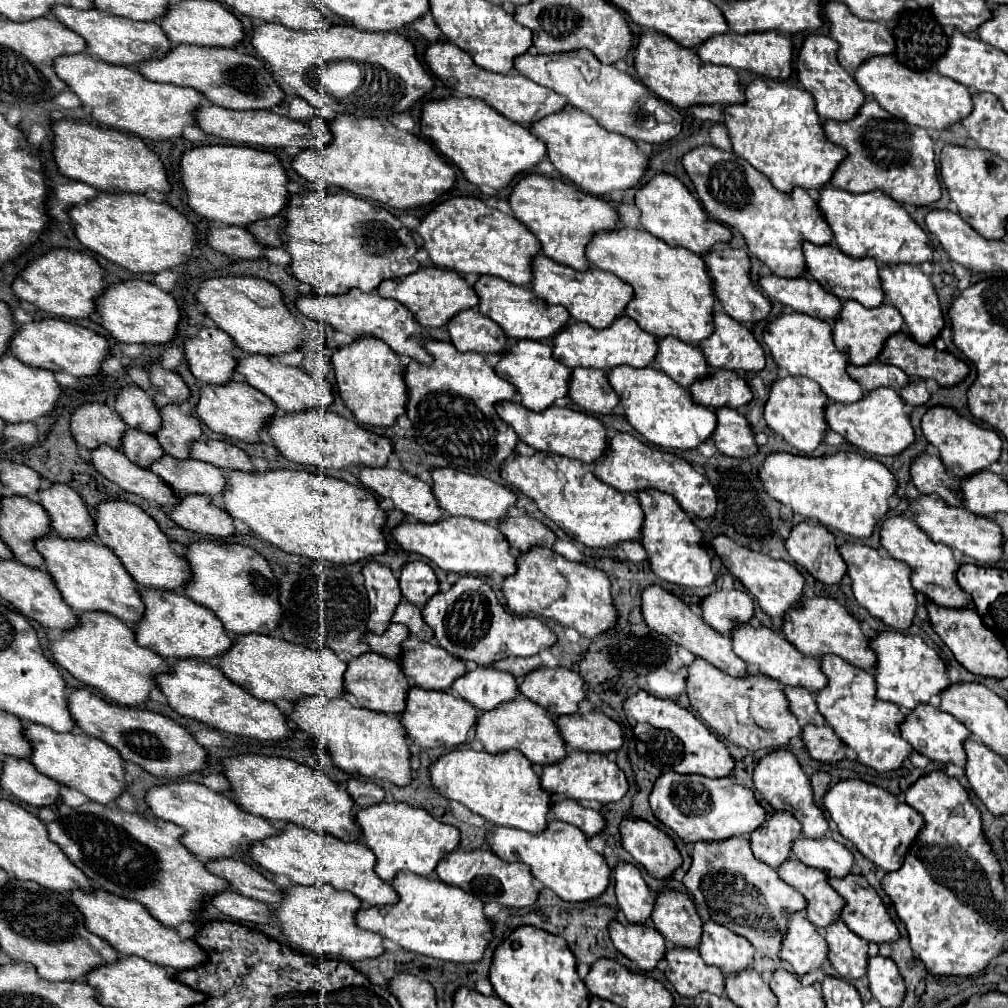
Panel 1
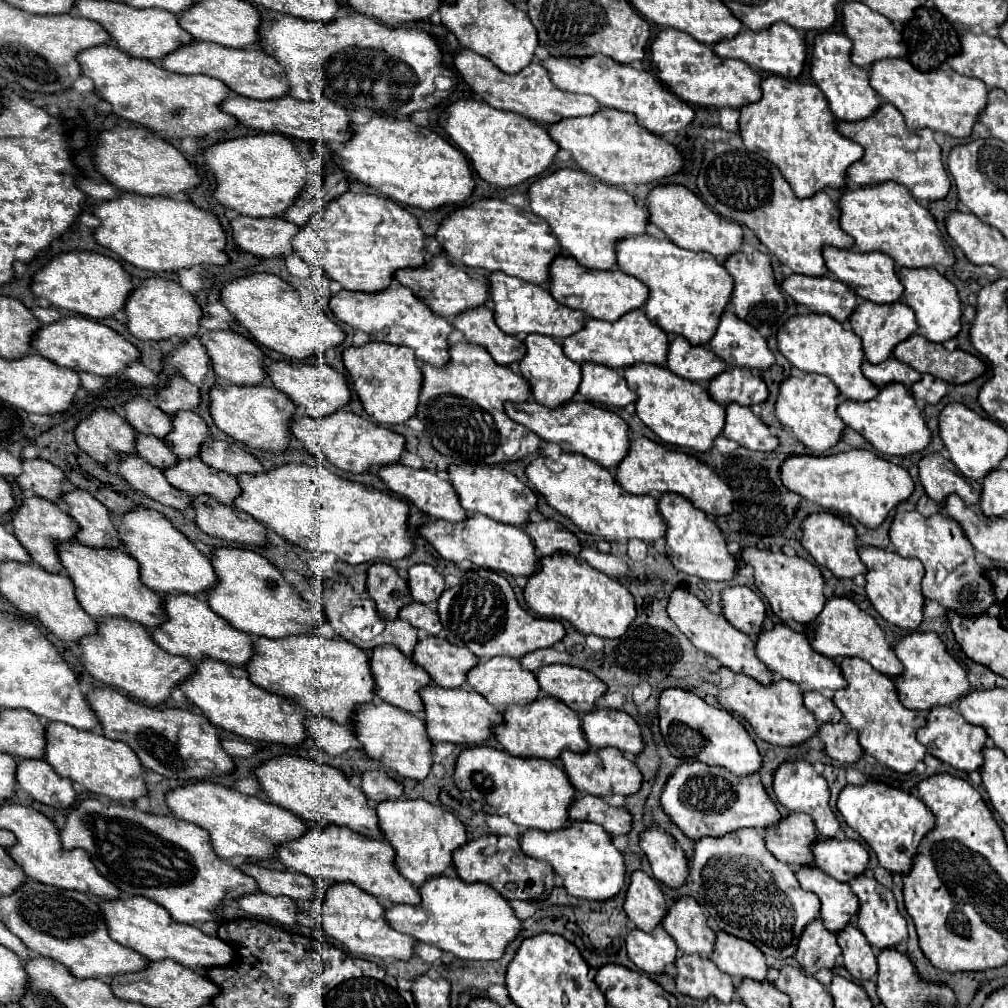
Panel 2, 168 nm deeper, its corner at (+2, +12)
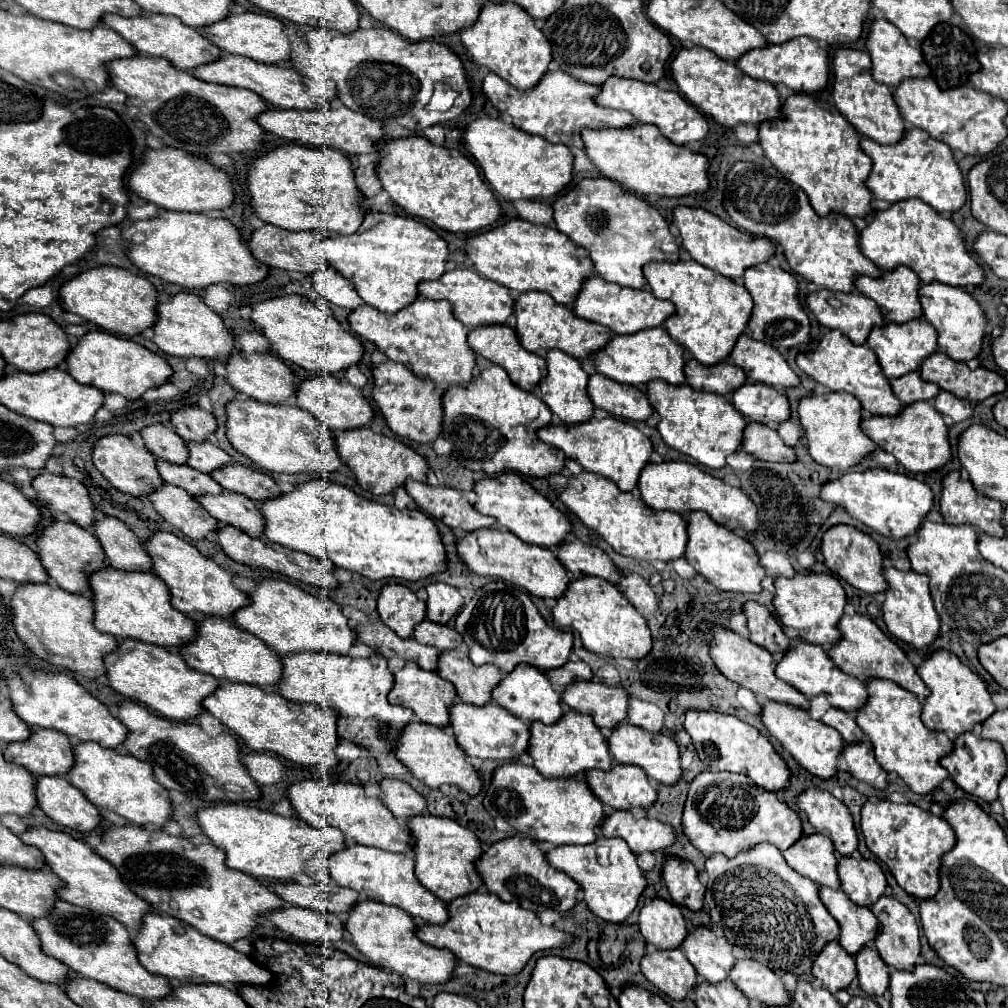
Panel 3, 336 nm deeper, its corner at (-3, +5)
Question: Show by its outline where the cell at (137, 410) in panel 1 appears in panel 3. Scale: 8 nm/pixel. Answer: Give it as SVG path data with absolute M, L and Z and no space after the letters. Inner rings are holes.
M162 423L144 427L140 431L144 445L150 453L154 453L160 459L166 459L170 463L182 465L188 459L188 449L184 445L184 439L180 439L180 435L176 435L174 429L164 427Z

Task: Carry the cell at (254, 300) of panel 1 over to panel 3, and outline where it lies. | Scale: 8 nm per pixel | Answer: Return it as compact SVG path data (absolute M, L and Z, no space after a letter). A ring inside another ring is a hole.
M284 295L260 301L252 305L250 319L270 339L270 345L280 359L314 373L338 373L350 365L356 365L364 353L362 343L334 319L328 307L316 305L302 295Z

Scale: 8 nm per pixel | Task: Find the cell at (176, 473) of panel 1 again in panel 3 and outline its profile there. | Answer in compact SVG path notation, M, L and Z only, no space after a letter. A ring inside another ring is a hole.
M222 491L220 495L198 495L196 501L220 523L234 525L254 537L260 537L264 531L264 521L262 521L260 509L246 495Z

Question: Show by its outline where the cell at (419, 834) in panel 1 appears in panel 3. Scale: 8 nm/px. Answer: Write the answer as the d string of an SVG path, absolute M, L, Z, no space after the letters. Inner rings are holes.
M424 813L408 819L408 831L414 841L412 853L416 863L416 879L438 899L448 903L456 897L478 891L482 887L482 879L474 869L474 859L482 855L482 849L478 837L470 829L458 825L448 817Z

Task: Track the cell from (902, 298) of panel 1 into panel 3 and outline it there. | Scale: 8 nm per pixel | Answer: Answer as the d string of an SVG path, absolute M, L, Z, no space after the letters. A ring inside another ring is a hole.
M922 283L918 295L922 303L922 317L936 329L940 349L954 361L968 361L976 357L982 345L986 317L978 303L972 299L972 295L960 287L948 287L946 283Z

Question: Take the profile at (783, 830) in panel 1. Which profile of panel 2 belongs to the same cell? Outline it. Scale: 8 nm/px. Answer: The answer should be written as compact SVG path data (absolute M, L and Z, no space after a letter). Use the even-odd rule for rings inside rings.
M791 814L789 818L783 818L779 826L765 832L769 852L793 868L815 866L811 848L817 838L815 822L807 814Z

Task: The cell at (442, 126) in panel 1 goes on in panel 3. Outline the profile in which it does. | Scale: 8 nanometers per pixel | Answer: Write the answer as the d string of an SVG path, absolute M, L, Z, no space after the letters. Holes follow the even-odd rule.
M480 117L466 129L466 151L478 161L490 187L508 201L546 199L562 191L572 181L572 153L564 145L548 143L538 135L528 135L502 119Z

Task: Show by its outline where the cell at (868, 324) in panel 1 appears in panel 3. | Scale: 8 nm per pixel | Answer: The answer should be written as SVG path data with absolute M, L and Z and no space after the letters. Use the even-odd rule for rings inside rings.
M912 319L906 323L884 323L882 327L874 327L868 335L868 347L876 353L878 363L888 379L902 377L910 371L916 371L930 353L936 351L936 331L930 323L924 323L924 319Z

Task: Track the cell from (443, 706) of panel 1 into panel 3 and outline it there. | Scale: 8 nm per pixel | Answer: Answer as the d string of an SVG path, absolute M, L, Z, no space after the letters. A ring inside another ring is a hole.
M494 701L486 705L470 705L470 703L454 703L448 707L450 711L450 727L460 749L468 757L478 759L504 759L510 761L522 755L528 747L528 723L508 713L504 707L496 705Z

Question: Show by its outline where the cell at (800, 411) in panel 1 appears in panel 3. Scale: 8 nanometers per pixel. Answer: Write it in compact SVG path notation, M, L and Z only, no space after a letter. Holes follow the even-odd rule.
M830 391L824 395L812 393L800 399L798 419L808 441L808 453L812 455L814 461L844 473L848 471L848 467L860 463L862 457L870 455L876 449L876 443L872 443L860 429L860 419L862 419L860 411L862 411L860 401L850 393L838 393L838 391Z

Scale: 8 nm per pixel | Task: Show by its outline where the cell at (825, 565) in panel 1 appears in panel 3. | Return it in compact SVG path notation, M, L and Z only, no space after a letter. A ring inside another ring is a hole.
M834 525L830 527L820 543L820 551L824 555L824 565L838 577L842 577L852 587L864 593L886 591L886 581L882 577L882 553L878 543L852 525Z

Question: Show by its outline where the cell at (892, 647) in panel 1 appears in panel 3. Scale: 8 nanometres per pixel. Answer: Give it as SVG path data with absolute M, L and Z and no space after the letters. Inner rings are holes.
M946 649L930 653L928 659L924 659L922 665L918 667L918 675L930 689L930 695L926 697L922 707L922 723L928 729L952 731L958 735L970 731L976 723L982 723L986 717L990 717L996 711L984 681L976 673L972 673L954 653Z

